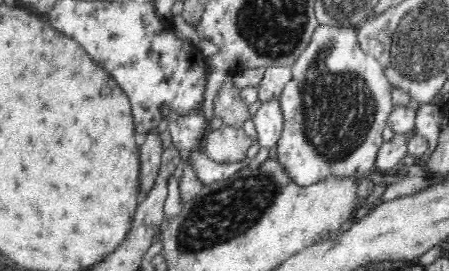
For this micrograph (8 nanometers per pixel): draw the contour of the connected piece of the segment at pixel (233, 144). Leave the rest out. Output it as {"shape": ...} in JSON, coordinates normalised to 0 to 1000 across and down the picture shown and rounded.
{"shape":[[[497,458],[468,483],[457,531],[457,568],[483,601],[537,598],[550,579],[561,509],[546,494],[539,469]]]}

